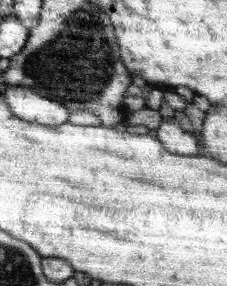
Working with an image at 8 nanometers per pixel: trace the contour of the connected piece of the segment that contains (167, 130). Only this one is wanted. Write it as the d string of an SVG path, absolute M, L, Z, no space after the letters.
M165 119L156 129L156 137L163 143L169 153L180 156L199 156L200 143L198 138L180 128L174 119Z

